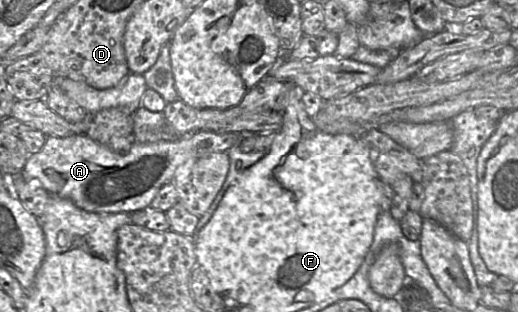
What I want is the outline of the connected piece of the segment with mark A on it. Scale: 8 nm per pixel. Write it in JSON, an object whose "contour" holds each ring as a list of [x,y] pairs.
{"contour":[[[198,131],[177,140],[163,140],[154,143],[133,143],[127,153],[116,153],[87,135],[71,134],[65,138],[46,137],[40,152],[29,155],[22,178],[38,182],[50,195],[72,201],[80,209],[98,214],[133,213],[150,207],[158,191],[172,182],[176,169],[190,159],[200,159],[211,153],[227,153],[240,139],[240,133],[215,133]]]}

